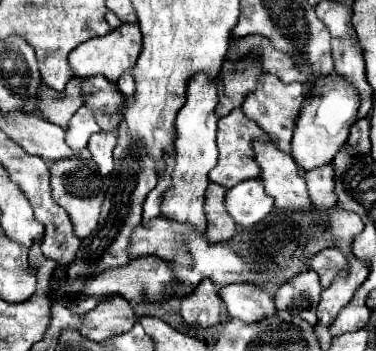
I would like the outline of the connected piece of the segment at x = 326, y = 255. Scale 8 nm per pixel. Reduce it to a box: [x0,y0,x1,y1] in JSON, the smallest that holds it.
[311,247,349,289]

